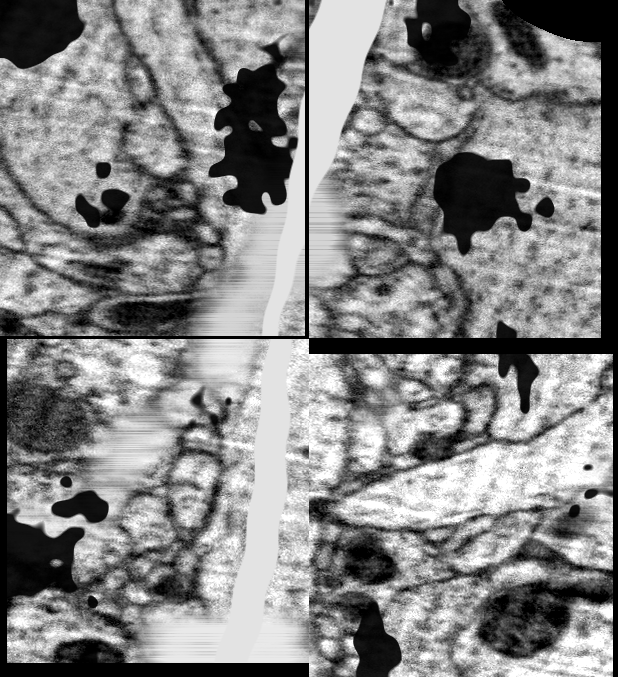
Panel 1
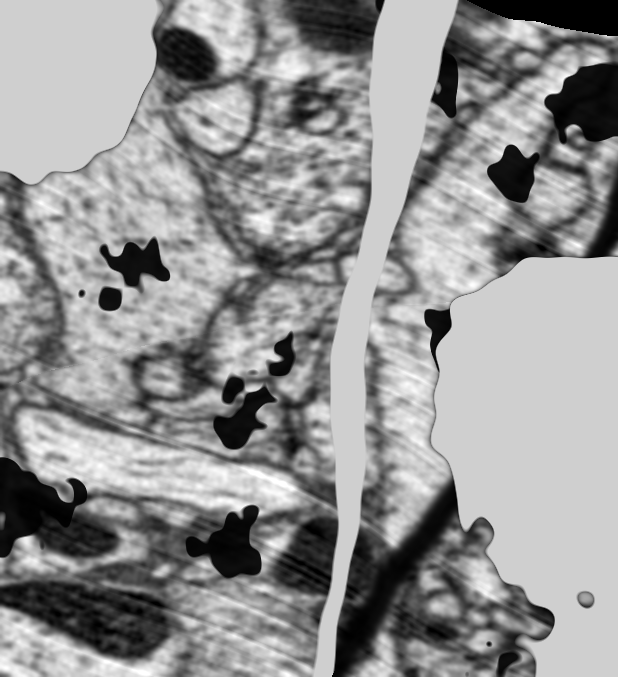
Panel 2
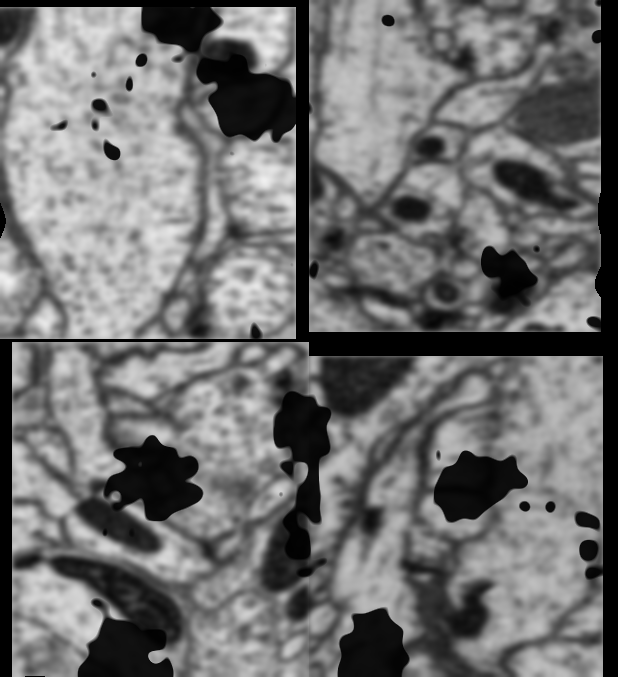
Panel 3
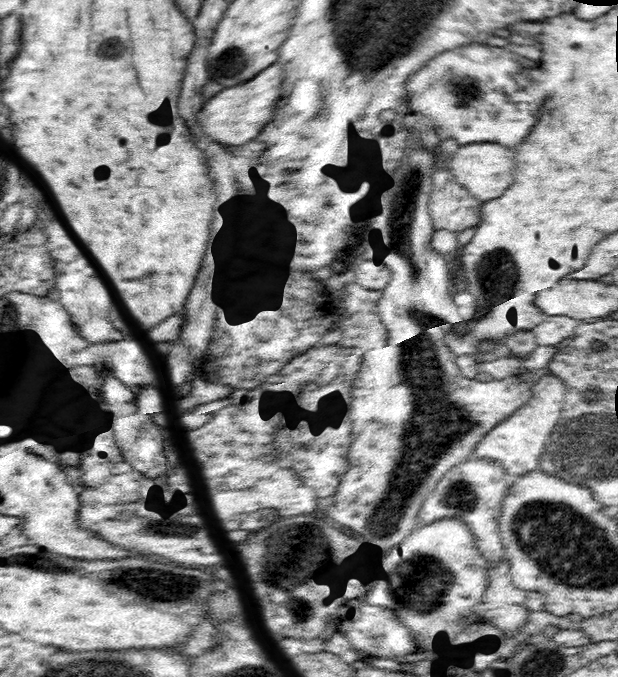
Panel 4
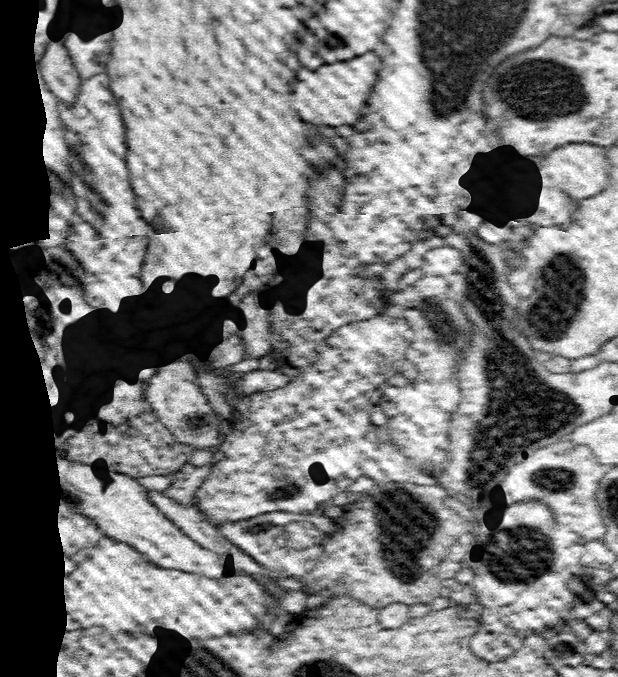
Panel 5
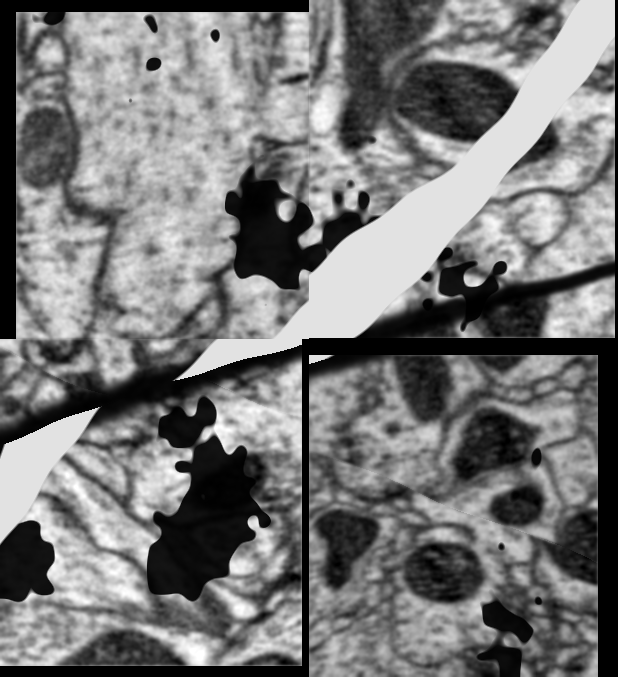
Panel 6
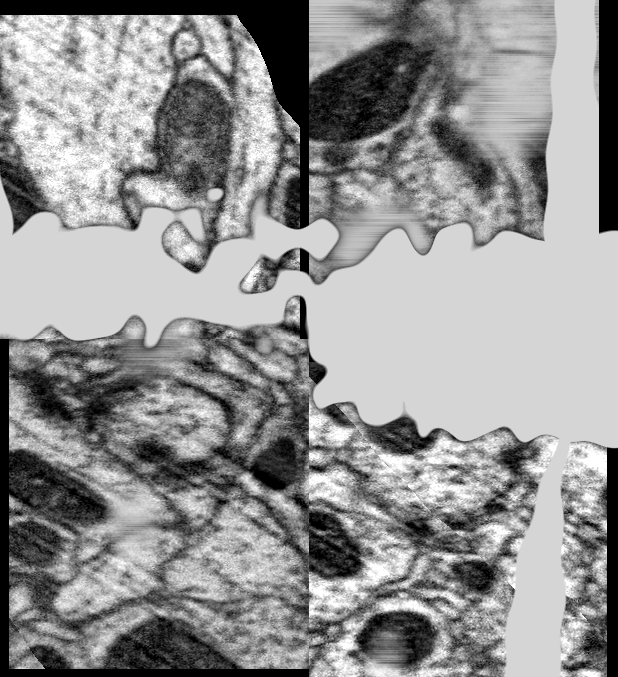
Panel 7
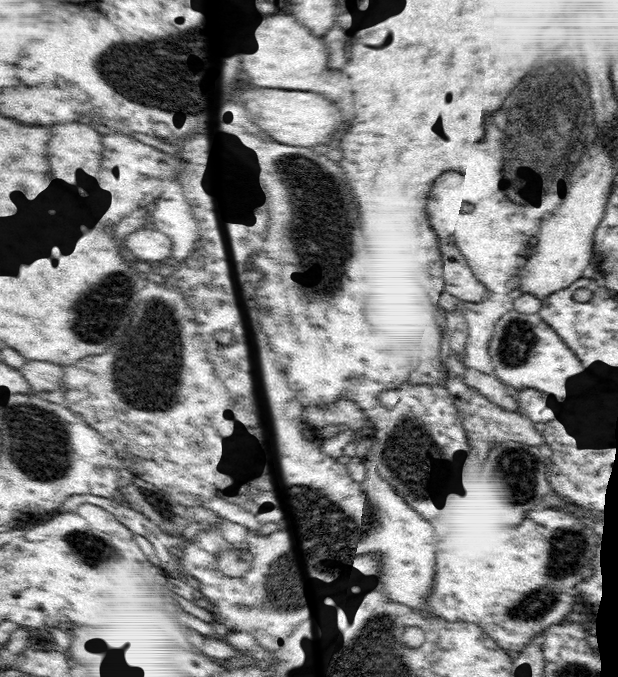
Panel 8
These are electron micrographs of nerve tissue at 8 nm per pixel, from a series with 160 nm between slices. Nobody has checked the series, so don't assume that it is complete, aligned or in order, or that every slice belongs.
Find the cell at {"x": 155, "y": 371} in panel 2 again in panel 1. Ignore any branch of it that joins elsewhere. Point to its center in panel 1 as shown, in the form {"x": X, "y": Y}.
{"x": 480, "y": 404}

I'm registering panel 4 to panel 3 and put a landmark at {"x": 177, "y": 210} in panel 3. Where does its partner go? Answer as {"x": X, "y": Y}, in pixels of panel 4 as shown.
{"x": 182, "y": 227}

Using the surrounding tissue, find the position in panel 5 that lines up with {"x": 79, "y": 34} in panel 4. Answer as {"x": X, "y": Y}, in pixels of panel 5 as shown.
{"x": 171, "y": 8}

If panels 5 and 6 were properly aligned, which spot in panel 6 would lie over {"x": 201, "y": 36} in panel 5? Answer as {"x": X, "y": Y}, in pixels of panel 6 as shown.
{"x": 152, "y": 47}

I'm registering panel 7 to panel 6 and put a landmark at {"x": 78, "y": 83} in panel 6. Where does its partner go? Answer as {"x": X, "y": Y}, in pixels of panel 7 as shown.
{"x": 174, "y": 73}

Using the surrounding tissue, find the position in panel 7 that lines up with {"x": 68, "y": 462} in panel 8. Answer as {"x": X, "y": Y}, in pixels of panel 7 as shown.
{"x": 343, "y": 556}

